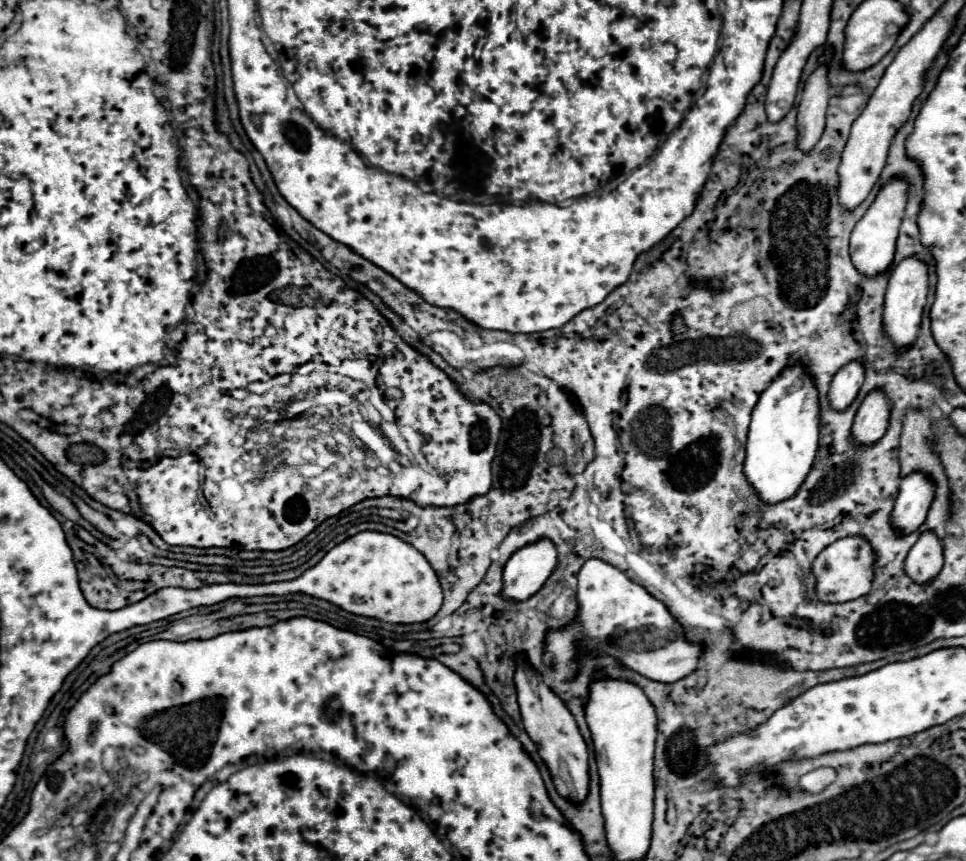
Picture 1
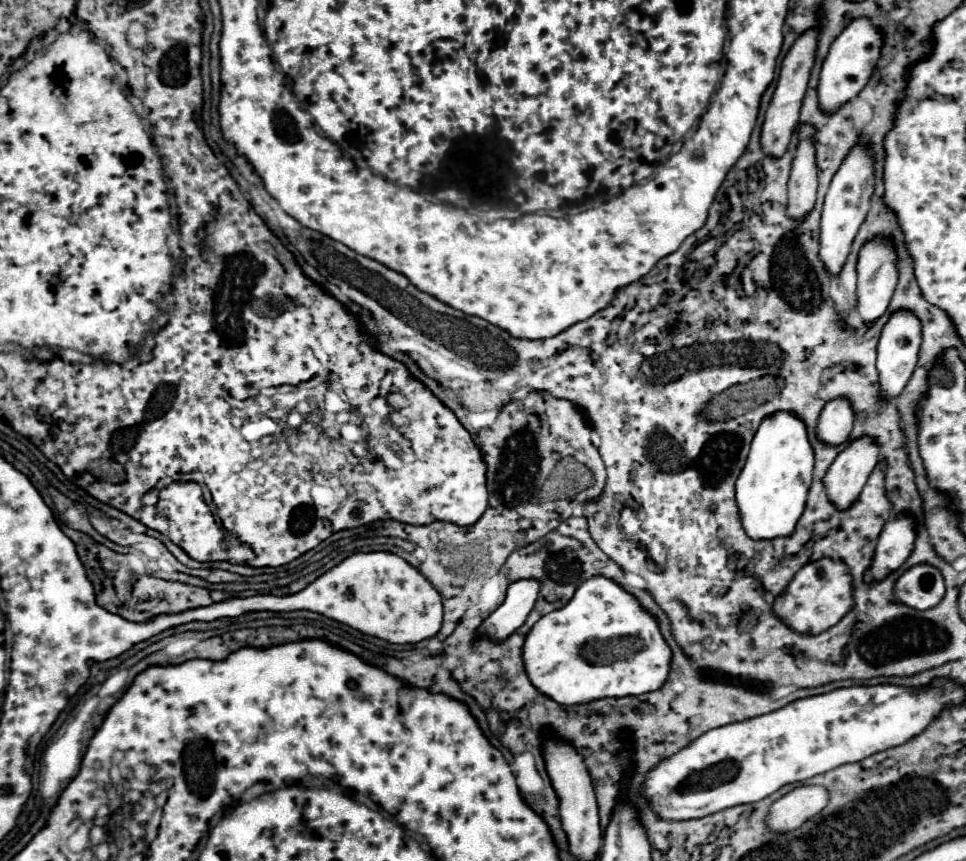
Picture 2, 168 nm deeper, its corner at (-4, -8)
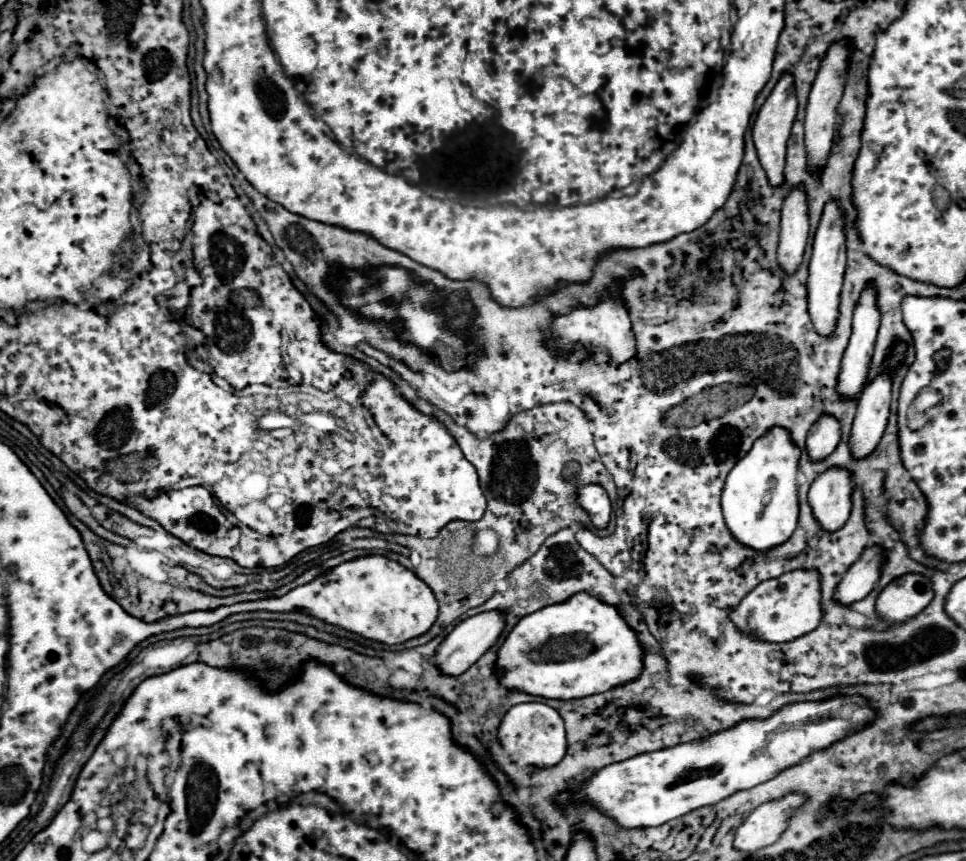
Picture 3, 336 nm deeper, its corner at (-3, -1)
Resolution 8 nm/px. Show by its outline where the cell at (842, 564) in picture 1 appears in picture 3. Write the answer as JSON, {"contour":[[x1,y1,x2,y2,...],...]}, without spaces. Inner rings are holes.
{"contour":[[791,570,779,578,761,582,751,594,747,594,731,620,737,628,755,632,757,638,767,642,787,642,803,634,813,632,821,622,821,576,817,570]]}

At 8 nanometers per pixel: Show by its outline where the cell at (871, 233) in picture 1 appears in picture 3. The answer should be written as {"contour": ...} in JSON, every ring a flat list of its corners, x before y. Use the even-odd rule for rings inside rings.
{"contour":[[869,282,863,288,863,292,859,296,859,302,855,306,853,334,851,334,849,346,847,346,843,362,841,362,841,374,839,374,837,390,845,398,857,398,863,392,863,388,865,388,865,378,867,378,867,370,869,370,869,362,871,362,871,354,873,354,873,344,875,344,877,330,879,330,879,318,881,318,881,312,877,308,877,288,875,288,873,282]]}

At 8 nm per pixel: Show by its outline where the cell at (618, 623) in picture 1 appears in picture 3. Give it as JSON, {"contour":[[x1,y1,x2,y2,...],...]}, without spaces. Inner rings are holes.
{"contour":[[577,592,565,602,551,604,519,620,513,632,505,638,503,646,499,648,497,664,501,670,499,680,503,680,507,688,519,688,527,694,543,696,543,698,573,700,573,698,601,694,611,688,619,688,627,682,637,680,645,668,643,658,645,658,645,650,637,638,637,632,629,628,619,608,605,604,603,600,587,592]]}

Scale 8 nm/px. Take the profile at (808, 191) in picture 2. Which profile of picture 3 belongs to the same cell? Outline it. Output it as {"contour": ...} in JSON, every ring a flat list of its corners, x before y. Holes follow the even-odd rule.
{"contour":[[793,186,781,210,779,264,787,272,795,272,801,264,803,248,809,236,809,204,803,186]]}

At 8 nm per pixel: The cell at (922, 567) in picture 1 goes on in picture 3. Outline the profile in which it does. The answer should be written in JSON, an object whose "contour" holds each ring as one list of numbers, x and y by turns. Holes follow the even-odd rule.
{"contour":[[909,572,895,578,881,590,875,608,889,622,903,622,917,616,933,600,933,596,931,580,923,574]]}

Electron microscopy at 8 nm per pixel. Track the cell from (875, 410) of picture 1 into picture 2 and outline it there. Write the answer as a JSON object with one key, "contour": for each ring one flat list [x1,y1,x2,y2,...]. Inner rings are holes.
{"contour":[[870,437,852,441,830,465,822,483,828,501,844,511,858,501,858,495,878,463,878,445]]}

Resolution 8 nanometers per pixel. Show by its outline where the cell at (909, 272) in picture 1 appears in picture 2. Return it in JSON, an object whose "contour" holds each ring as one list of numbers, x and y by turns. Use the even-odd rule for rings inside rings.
{"contour":[[908,311,894,313,890,317,890,321,884,325,882,337,880,337,880,347,878,347,878,373,880,373,878,385,880,385,880,395,886,401,894,401,902,393,902,389,906,387,908,379,912,377,912,371,918,361,920,341,922,341,920,321]]}

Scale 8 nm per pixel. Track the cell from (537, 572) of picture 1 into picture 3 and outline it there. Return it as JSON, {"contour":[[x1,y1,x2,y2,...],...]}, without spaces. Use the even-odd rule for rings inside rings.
{"contour":[[491,610,491,612,481,612,477,616,471,616,463,622,459,622,453,628,453,632,443,640,443,644,439,646,437,656,435,656,435,664,445,674,451,674,451,676,463,674,469,666,473,666,499,640,499,636,505,628,505,618,507,618,507,614,503,610]]}

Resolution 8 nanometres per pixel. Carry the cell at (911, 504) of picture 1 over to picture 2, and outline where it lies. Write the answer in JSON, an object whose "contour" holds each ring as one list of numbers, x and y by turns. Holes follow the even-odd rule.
{"contour":[[910,515,892,517,878,539,870,567,864,571,864,583,878,583,894,573,914,547,914,519]]}

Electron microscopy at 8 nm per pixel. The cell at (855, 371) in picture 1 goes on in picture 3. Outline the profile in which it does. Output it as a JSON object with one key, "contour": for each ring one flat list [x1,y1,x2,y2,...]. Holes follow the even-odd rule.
{"contour":[[821,414,807,434,807,452,811,460,823,460,841,442,841,422,833,414]]}

